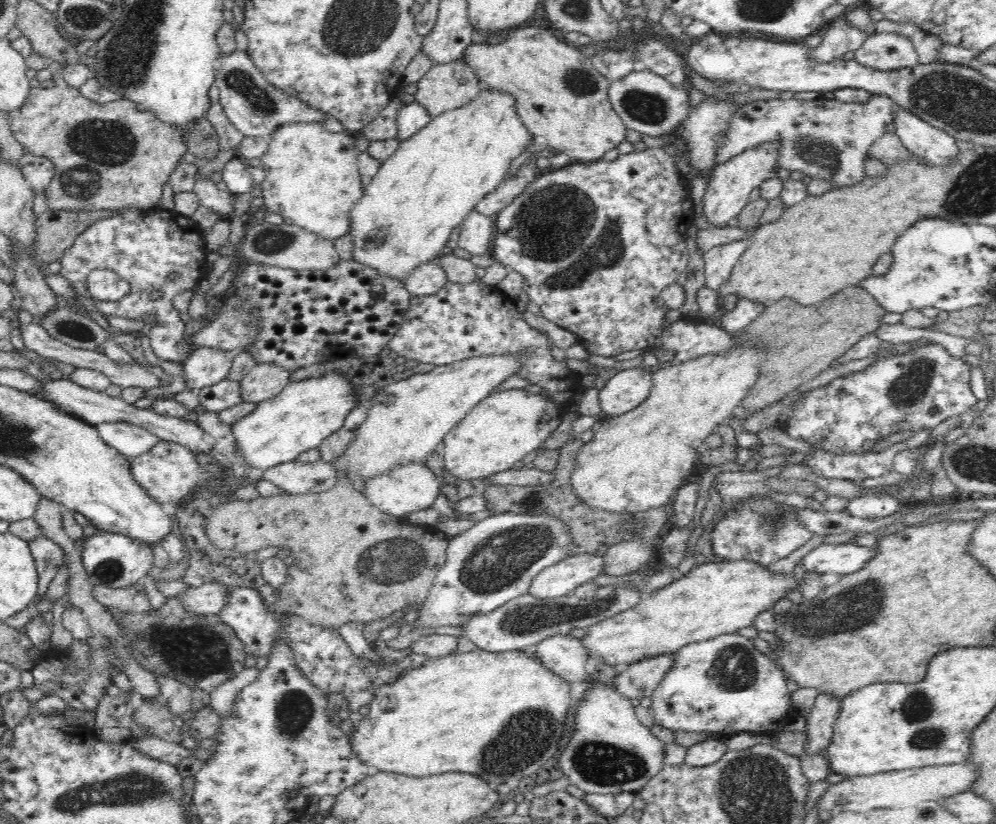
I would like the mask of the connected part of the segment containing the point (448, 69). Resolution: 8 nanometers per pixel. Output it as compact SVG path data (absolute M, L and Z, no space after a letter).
M461 60L447 64L433 64L418 82L415 102L428 111L431 118L460 108L475 100L483 85Z

